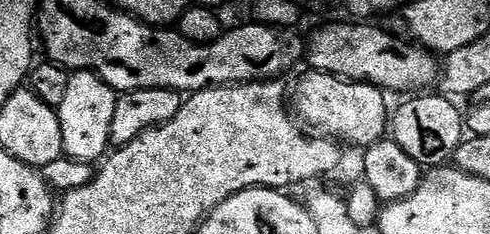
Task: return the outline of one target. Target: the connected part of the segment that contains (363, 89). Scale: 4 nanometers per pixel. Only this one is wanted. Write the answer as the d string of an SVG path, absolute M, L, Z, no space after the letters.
M307 71L307 74L295 85L296 110L294 109L294 112L312 130L318 131L336 142L348 141L351 145L366 147L384 140L385 134L388 132L389 109L387 113L386 99L388 100L384 90L380 89L378 85L369 85L366 81L349 81L335 77L331 73Z

